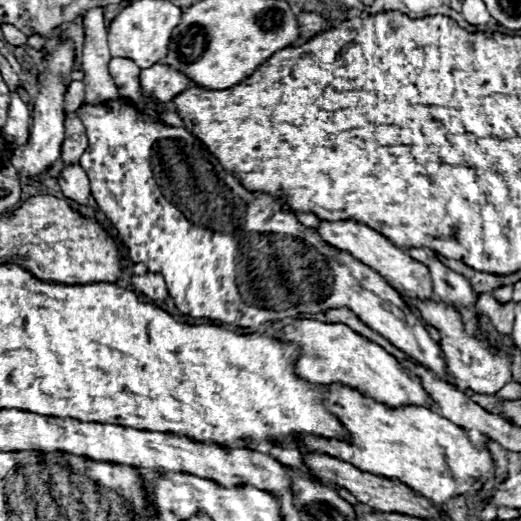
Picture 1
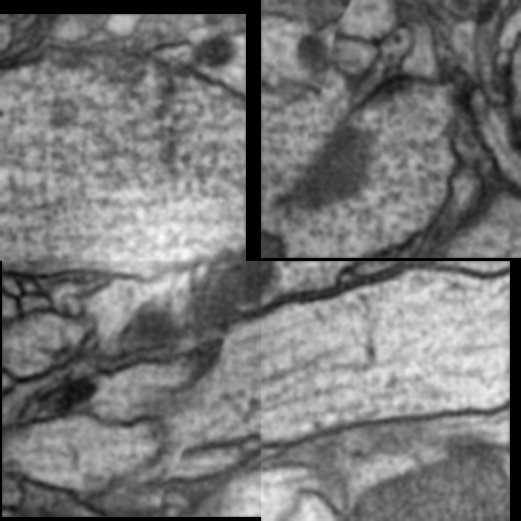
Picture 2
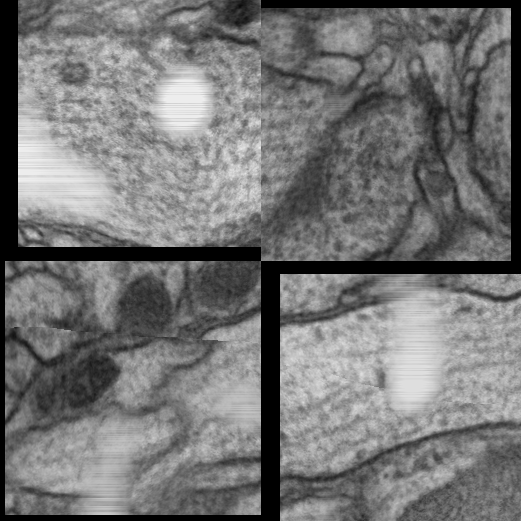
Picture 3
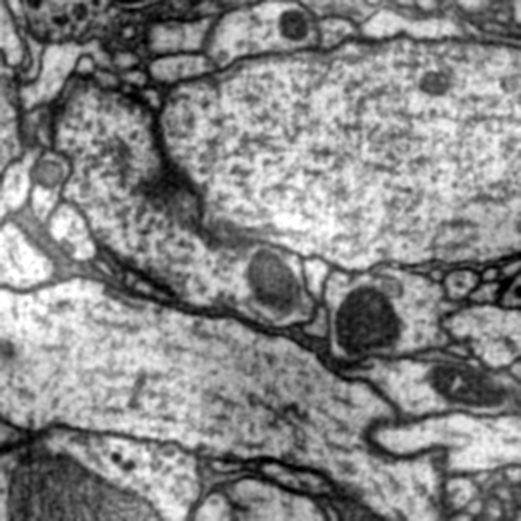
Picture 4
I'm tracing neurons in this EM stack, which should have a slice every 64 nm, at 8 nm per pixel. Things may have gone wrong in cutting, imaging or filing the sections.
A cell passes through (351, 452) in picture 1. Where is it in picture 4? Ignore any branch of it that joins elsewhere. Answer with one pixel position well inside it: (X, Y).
(477, 443)

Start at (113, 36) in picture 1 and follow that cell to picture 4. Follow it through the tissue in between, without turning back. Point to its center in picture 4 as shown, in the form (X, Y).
(188, 37)

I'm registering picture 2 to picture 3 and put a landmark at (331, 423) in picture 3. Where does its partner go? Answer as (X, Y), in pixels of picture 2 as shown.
(292, 394)

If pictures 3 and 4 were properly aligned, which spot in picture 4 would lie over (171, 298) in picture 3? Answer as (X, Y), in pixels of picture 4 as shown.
(337, 309)

